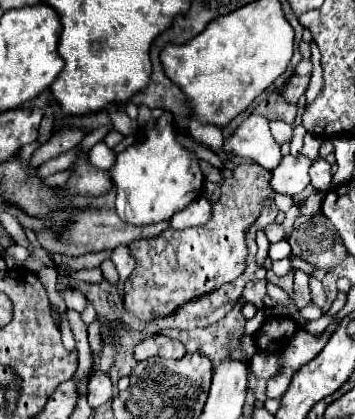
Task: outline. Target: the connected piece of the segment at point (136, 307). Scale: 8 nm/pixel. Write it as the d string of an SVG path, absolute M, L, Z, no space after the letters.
M238 164L232 170L232 178L224 180L222 194L216 202L212 202L212 218L202 226L184 228L180 232L172 232L170 228L154 238L142 238L130 244L132 256L136 258L136 268L124 282L124 308L138 320L150 322L154 318L166 318L174 314L186 302L202 298L218 290L222 284L236 280L246 270L246 234L248 228L256 222L264 208L264 200L270 198L272 173L259 164Z

